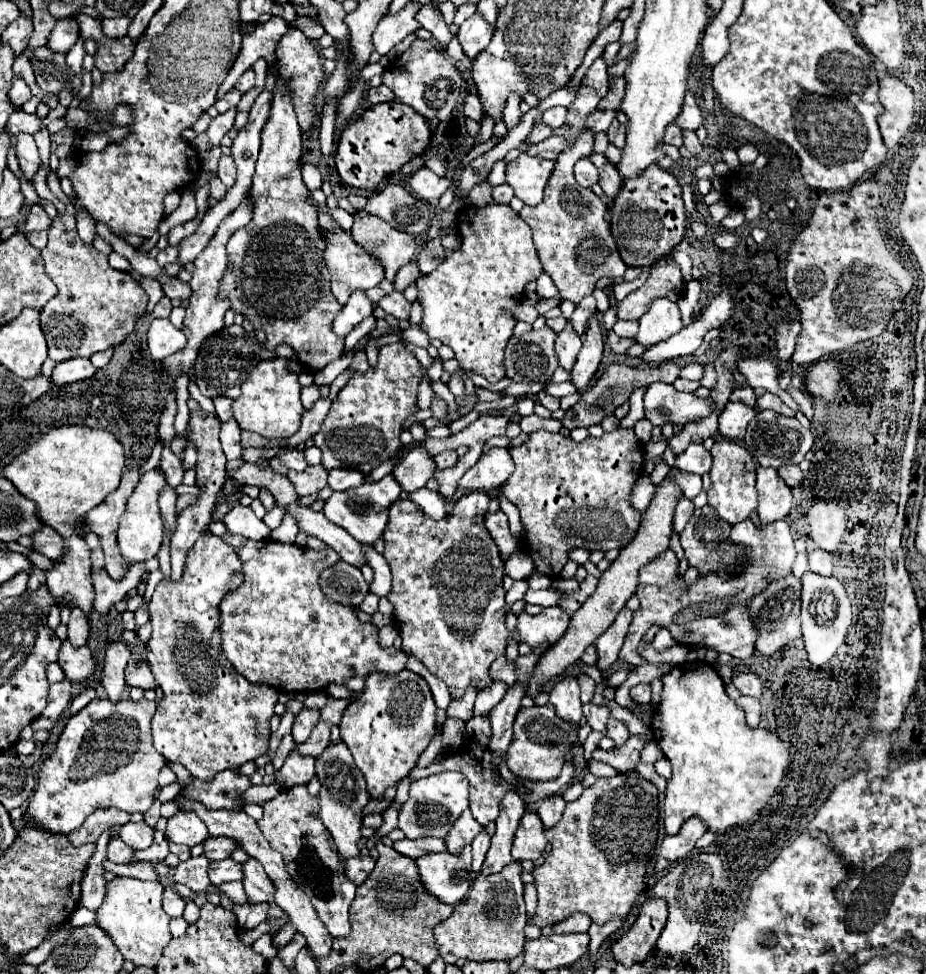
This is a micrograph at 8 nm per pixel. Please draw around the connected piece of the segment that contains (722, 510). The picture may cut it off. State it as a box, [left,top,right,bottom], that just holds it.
[708,439,756,525]

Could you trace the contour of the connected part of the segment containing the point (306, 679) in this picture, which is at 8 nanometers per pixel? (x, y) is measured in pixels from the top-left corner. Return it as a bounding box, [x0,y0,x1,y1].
[220,533,408,693]

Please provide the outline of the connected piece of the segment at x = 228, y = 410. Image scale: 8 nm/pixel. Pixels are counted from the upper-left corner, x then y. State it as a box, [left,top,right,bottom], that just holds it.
[212,397,232,423]

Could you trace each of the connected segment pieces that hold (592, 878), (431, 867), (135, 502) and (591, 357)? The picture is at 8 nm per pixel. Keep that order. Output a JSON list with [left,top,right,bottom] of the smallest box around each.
[[528,771,658,927],[416,847,474,905],[116,469,166,563],[570,315,604,389]]

